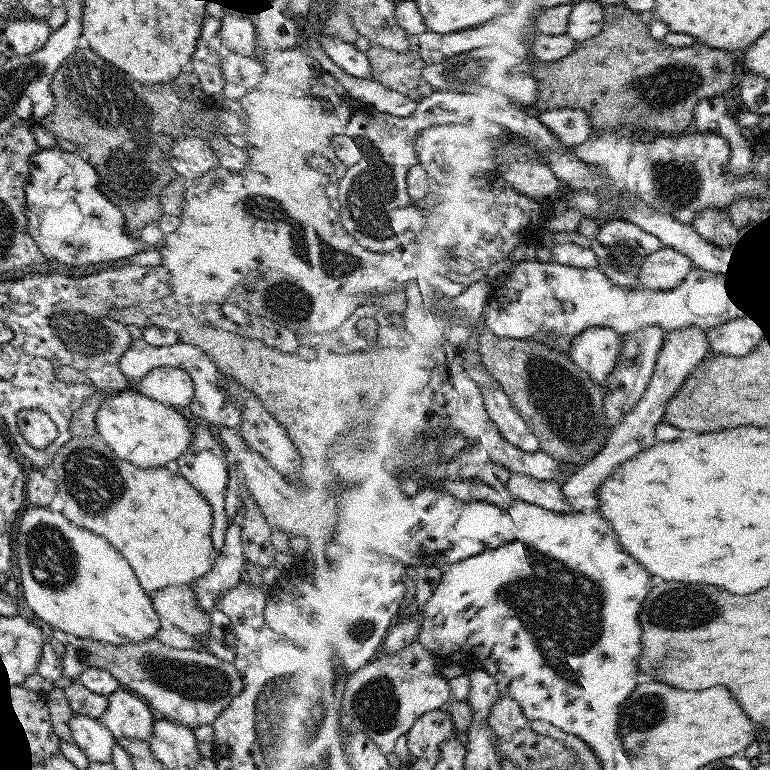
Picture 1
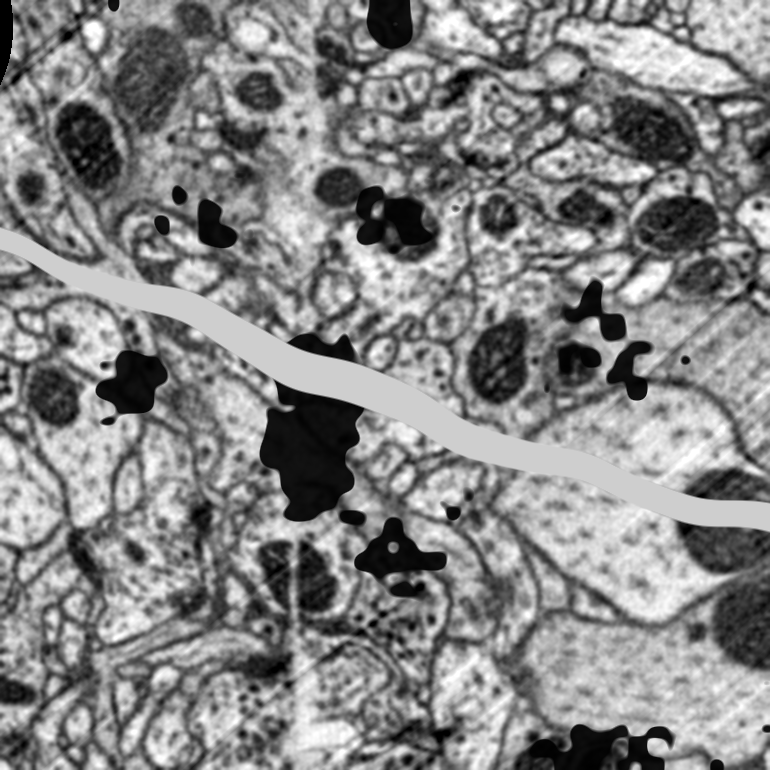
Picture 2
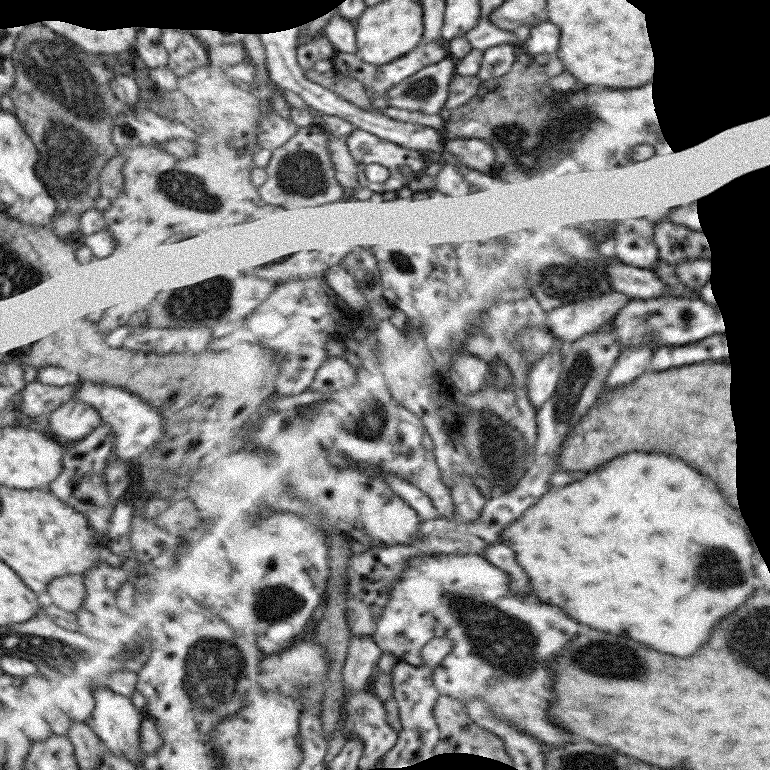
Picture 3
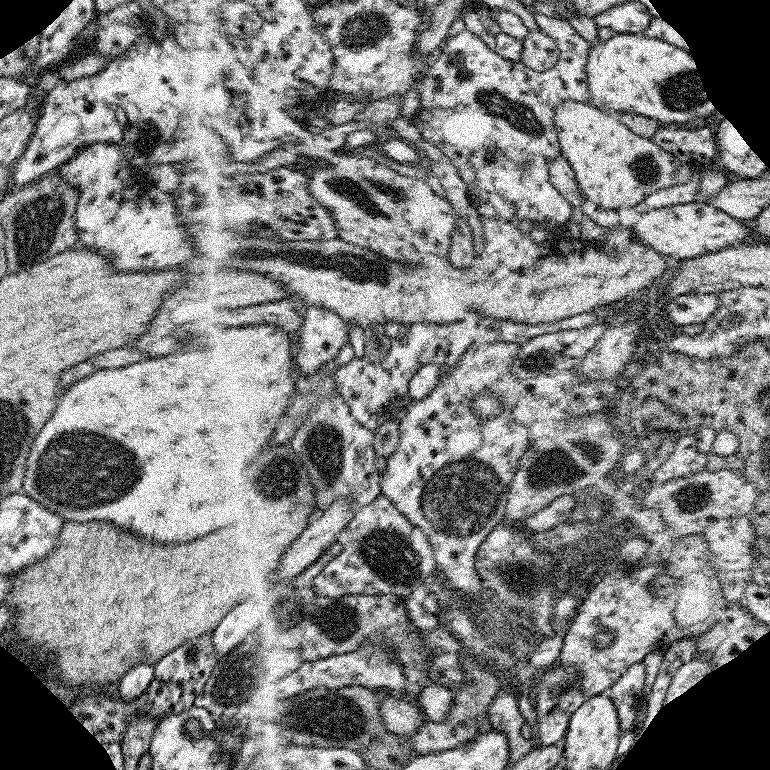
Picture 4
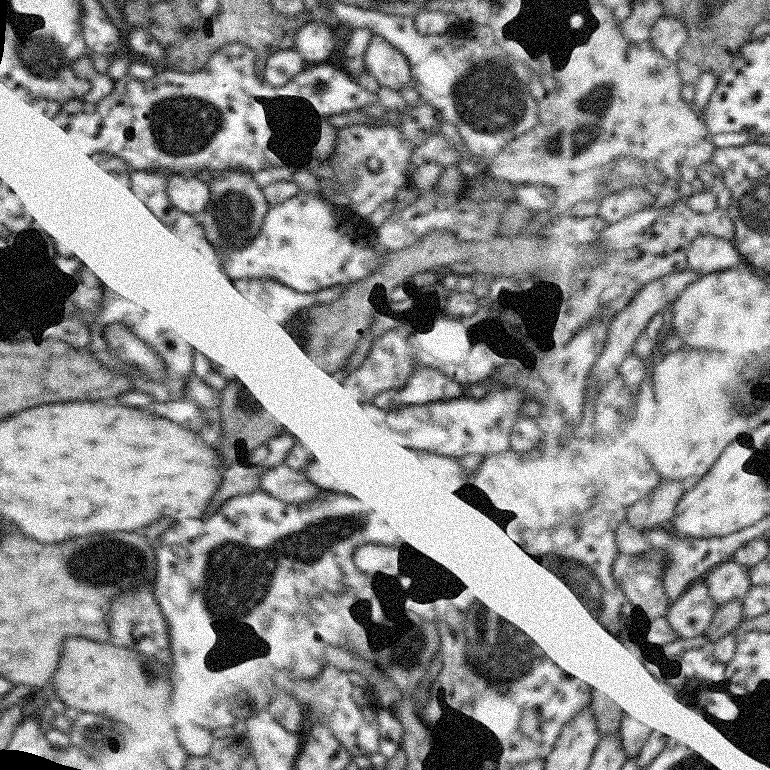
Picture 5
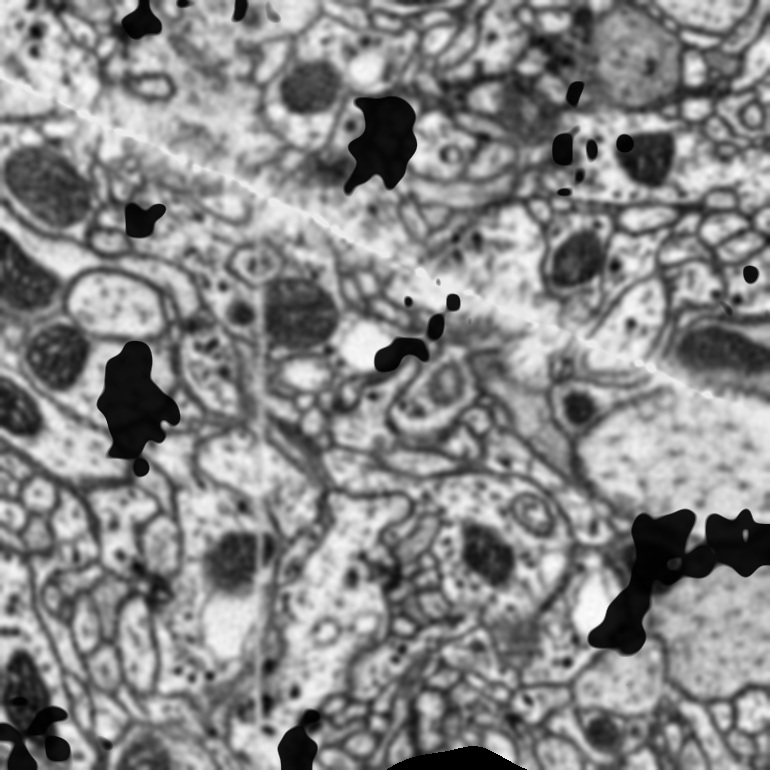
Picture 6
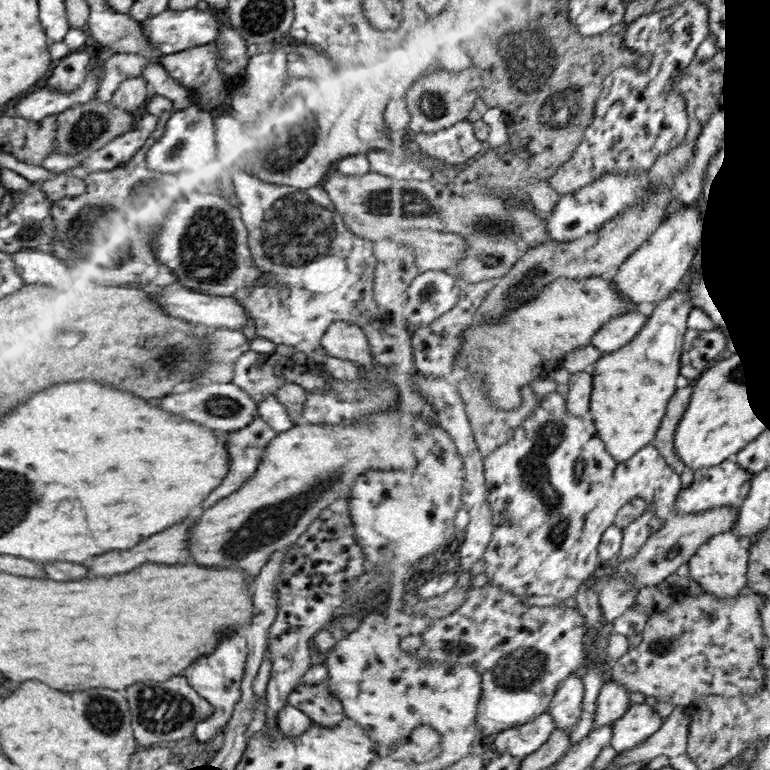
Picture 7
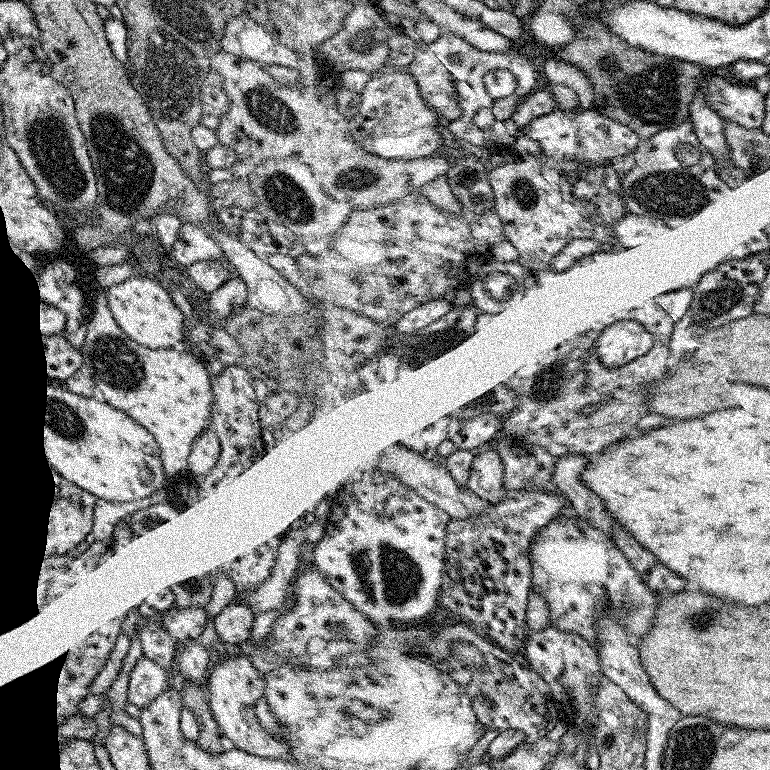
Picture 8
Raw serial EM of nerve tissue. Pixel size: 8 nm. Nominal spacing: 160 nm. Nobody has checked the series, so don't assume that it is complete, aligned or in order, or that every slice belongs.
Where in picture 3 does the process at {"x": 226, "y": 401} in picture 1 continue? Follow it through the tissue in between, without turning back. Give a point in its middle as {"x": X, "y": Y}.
{"x": 38, "y": 402}

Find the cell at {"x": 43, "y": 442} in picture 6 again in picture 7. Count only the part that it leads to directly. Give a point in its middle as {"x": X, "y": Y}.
{"x": 739, "y": 398}

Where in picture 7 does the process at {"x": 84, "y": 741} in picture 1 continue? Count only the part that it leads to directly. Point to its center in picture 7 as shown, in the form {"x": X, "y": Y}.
{"x": 613, "y": 701}

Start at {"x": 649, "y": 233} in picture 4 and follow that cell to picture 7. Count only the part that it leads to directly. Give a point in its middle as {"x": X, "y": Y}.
{"x": 651, "y": 275}

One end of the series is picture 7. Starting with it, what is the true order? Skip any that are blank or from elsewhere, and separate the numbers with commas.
7, 4, 2, 8, 3, 1, 5, 6

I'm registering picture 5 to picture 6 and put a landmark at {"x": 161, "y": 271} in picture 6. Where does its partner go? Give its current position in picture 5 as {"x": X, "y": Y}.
{"x": 664, "y": 279}

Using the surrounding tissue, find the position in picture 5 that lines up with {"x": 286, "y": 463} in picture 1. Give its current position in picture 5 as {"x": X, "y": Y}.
{"x": 592, "y": 330}

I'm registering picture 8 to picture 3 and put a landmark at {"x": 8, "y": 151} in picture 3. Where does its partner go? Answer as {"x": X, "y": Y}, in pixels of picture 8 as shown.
{"x": 117, "y": 64}

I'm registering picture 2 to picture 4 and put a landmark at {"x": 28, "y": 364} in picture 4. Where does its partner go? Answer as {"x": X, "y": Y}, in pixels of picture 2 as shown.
{"x": 647, "y": 657}

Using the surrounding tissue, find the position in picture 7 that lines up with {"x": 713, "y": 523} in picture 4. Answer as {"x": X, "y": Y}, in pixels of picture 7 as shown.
{"x": 440, "y": 74}

